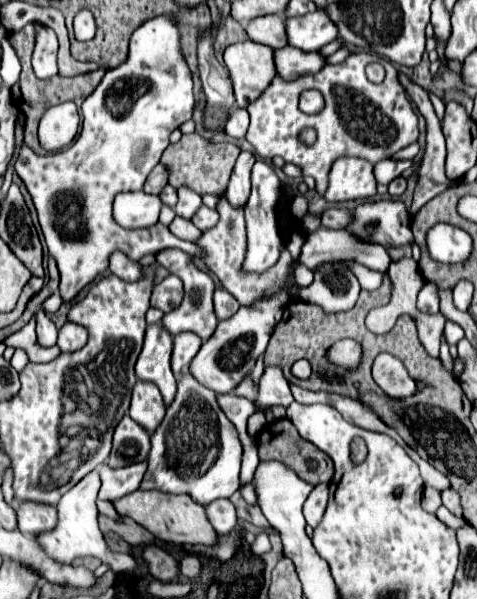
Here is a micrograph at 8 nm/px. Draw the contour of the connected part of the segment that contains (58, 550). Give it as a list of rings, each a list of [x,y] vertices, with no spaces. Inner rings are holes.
[[[92,470],[70,492],[62,496],[62,500],[58,502],[58,526],[54,528],[54,532],[46,532],[38,536],[38,542],[44,546],[44,550],[52,558],[64,564],[70,564],[78,556],[98,556],[102,562],[110,564],[114,572],[136,570],[138,562],[130,554],[114,554],[106,548],[106,542],[98,528],[98,510],[96,510],[98,490],[100,490],[100,476],[98,476],[98,470]]]

